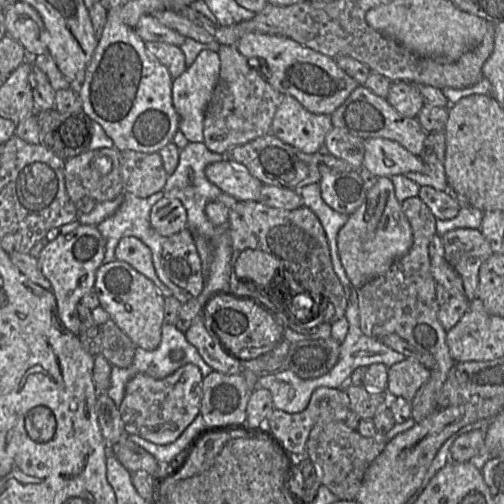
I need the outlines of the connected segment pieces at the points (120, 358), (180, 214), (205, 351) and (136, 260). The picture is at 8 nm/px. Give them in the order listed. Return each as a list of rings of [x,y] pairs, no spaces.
[[[109,319],[101,325],[101,354],[112,366],[128,368],[132,364],[136,346],[132,340]]]
[[[164,196],[150,211],[151,226],[164,237],[187,228],[187,211],[180,200]]]
[[[197,315],[190,328],[184,333],[187,341],[195,346],[204,361],[214,370],[223,374],[240,374],[240,362],[223,351],[216,337],[205,326],[204,315]]]
[[[132,236],[120,239],[115,249],[115,258],[127,262],[150,279],[165,298],[172,296],[172,291],[160,281],[155,272],[150,248],[141,240]]]

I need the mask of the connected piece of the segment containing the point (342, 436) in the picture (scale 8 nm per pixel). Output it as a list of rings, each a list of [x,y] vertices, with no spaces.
[[[327,400],[319,403],[318,421],[310,431],[306,448],[307,456],[316,468],[322,485],[326,486],[339,500],[355,500],[361,487],[363,476],[373,460],[387,444],[384,434],[364,437],[356,430],[349,429],[335,420]]]

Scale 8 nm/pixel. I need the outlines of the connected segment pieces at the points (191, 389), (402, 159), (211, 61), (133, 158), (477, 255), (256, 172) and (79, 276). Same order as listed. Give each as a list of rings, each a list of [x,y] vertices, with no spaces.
[[[191,363],[160,380],[143,373],[135,375],[127,382],[124,398],[119,405],[126,431],[155,444],[174,442],[200,414],[203,378],[199,367]]]
[[[369,138],[364,143],[362,166],[377,177],[391,177],[407,172],[428,173],[428,166],[398,142],[386,138]]]
[[[202,50],[191,66],[172,82],[172,102],[179,116],[178,130],[189,142],[203,142],[203,122],[207,105],[212,97],[220,72],[220,58],[217,52]]]
[[[125,150],[120,152],[120,155],[120,173],[124,192],[147,198],[163,190],[168,174],[158,152]]]
[[[457,228],[441,236],[445,261],[461,277],[465,297],[477,298],[481,264],[493,251],[480,229]]]
[[[271,133],[260,136],[245,144],[232,147],[226,153],[226,160],[246,168],[253,177],[263,184],[292,190],[299,190],[308,184],[319,183],[321,179],[320,164],[325,164],[332,171],[349,172],[353,170],[349,163],[328,153],[324,145],[318,152],[307,154],[284,143]]]
[[[80,224],[72,232],[48,242],[37,257],[43,275],[51,283],[58,315],[65,328],[76,336],[80,328],[77,306],[87,292],[94,290],[96,271],[103,264],[105,246],[105,238],[97,225]]]

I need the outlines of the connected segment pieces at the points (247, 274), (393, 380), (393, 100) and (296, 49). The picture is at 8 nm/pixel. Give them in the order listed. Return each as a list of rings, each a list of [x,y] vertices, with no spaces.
[[[254,249],[242,251],[234,265],[234,272],[239,279],[248,278],[261,284],[265,292],[278,269],[281,270],[281,263],[274,255]]]
[[[406,358],[387,369],[386,393],[389,398],[402,397],[411,402],[430,377],[428,370],[412,358]]]
[[[404,80],[391,82],[387,100],[398,113],[410,118],[416,118],[425,105],[416,85]]]
[[[249,33],[235,44],[246,58],[259,60],[261,73],[270,85],[282,95],[291,95],[309,112],[328,114],[334,112],[359,86],[359,83],[345,73],[335,58],[321,54],[311,48],[280,35]]]

